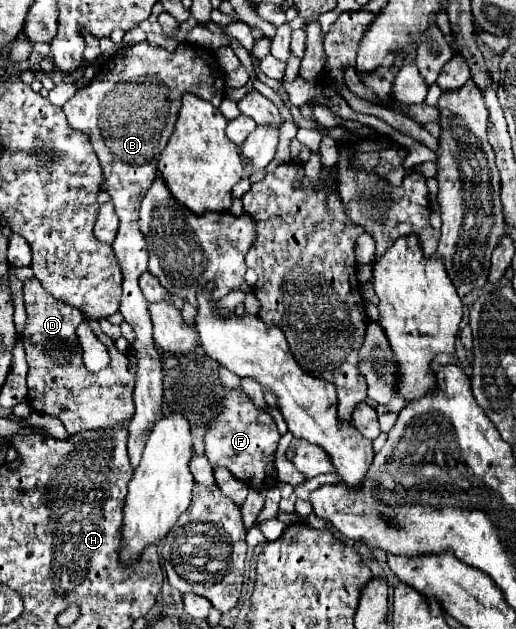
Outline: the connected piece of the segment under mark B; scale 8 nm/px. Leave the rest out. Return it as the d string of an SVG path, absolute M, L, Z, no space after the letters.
M140 42L134 46L124 46L120 48L114 56L110 56L102 70L94 76L94 80L80 88L76 92L76 96L72 96L64 106L64 114L68 118L68 122L72 124L72 128L82 130L90 136L94 152L100 160L102 172L104 172L104 184L102 190L106 190L112 196L112 202L116 206L116 214L120 218L120 228L116 234L116 240L112 244L120 266L122 266L122 274L124 274L124 282L122 282L122 304L120 304L120 312L124 316L124 320L134 328L136 332L136 342L132 344L136 348L136 352L140 352L140 364L138 364L138 376L136 376L136 386L134 386L134 404L136 404L136 412L128 424L130 430L130 440L128 440L128 456L130 456L130 464L132 468L136 468L140 464L142 458L142 450L146 444L146 438L150 434L150 428L162 420L162 360L156 352L154 340L152 340L152 322L148 320L148 304L146 298L142 296L140 288L138 288L138 278L140 274L146 270L148 266L148 252L146 252L146 242L144 242L144 234L138 228L138 208L140 202L144 198L144 194L150 190L152 182L156 180L156 160L160 156L160 152L164 150L168 138L174 132L174 124L178 120L178 112L182 106L182 94L192 92L202 100L208 100L212 106L220 106L222 98L224 98L224 70L220 68L214 52L210 50L202 50L190 44L178 44L176 50L168 52L166 48L148 44L148 42Z

